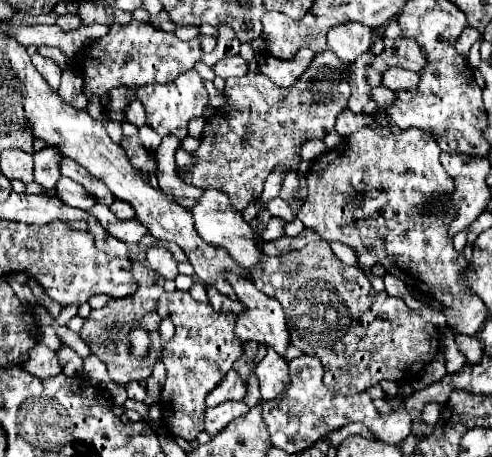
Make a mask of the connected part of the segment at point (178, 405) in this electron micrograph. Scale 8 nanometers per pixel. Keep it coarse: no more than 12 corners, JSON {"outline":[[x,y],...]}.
{"outline":[[185,291],[157,313],[165,345],[163,423],[193,441],[205,397],[243,355],[235,315]]}

